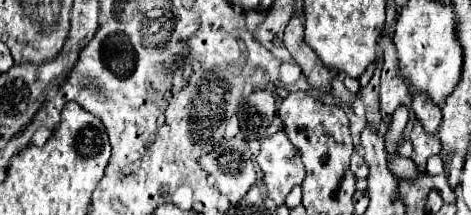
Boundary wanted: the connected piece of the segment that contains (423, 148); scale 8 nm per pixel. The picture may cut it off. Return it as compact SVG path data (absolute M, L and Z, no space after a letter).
M419 122L415 124L413 132L411 132L411 142L413 142L413 162L417 164L417 168L421 172L425 172L425 166L427 166L427 158L437 154L441 150L441 142L439 138L433 138L433 136L427 136L423 132L423 128L419 128Z

